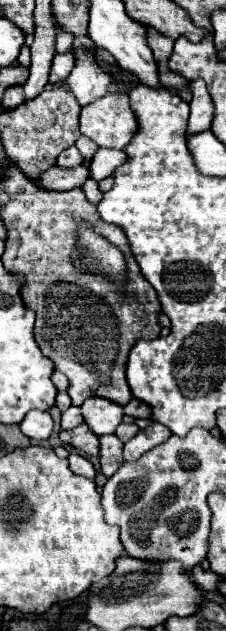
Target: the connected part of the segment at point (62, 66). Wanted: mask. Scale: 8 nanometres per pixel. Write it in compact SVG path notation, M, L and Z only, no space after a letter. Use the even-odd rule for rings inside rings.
M72 52L66 54L56 54L49 75L49 82L56 84L66 79L75 65L75 57Z

